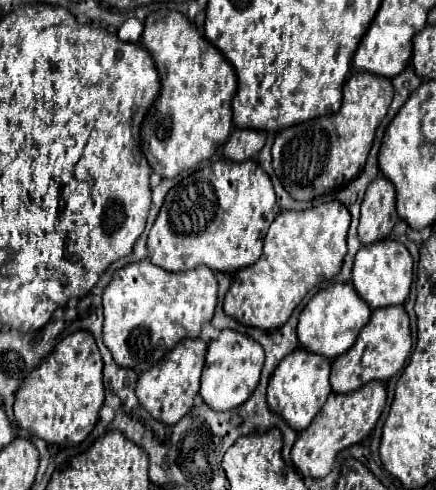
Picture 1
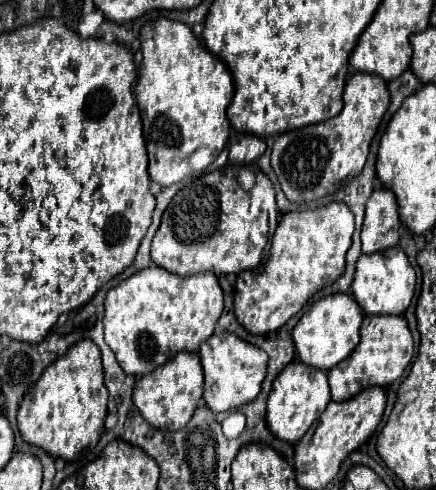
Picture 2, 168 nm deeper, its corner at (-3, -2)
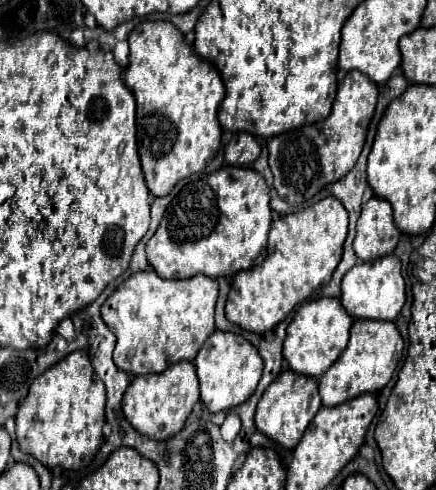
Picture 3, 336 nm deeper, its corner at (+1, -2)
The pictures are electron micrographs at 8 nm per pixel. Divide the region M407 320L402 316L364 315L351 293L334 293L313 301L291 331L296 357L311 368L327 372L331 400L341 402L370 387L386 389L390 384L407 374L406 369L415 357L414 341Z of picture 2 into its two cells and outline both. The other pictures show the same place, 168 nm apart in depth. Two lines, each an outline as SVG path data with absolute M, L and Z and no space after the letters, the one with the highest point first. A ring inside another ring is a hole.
M334 293L313 301L291 331L296 357L311 368L328 372L339 362L346 360L359 344L364 312L351 293Z
M364 315L360 329L359 344L357 344L346 360L339 362L339 364L336 364L334 368L327 372L331 400L335 402L350 400L352 396L359 395L359 392L370 387L386 389L399 378L405 377L405 374L407 374L406 369L411 365L415 357L413 336L409 329L404 315Z

